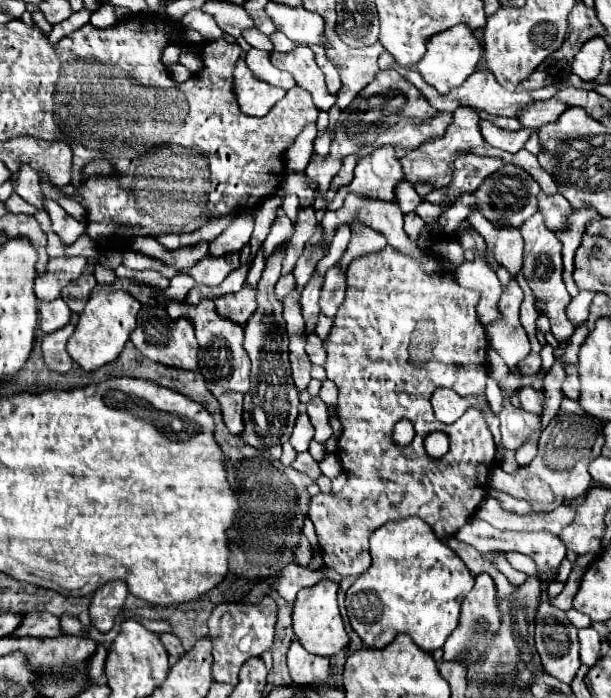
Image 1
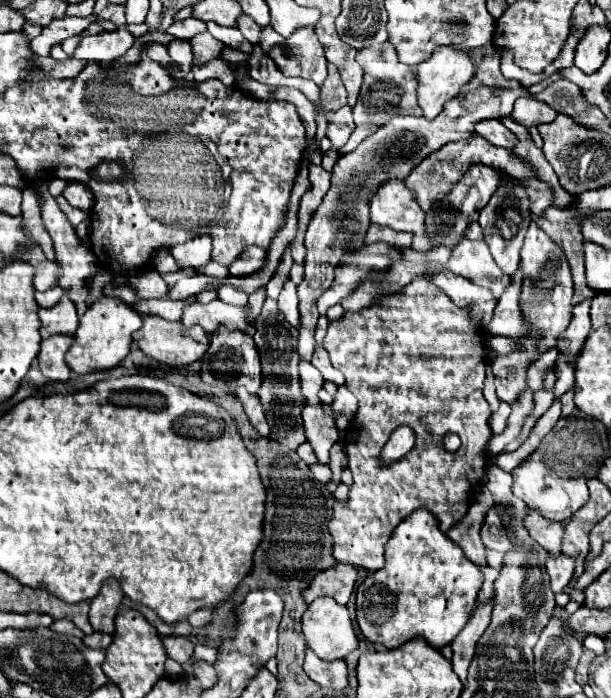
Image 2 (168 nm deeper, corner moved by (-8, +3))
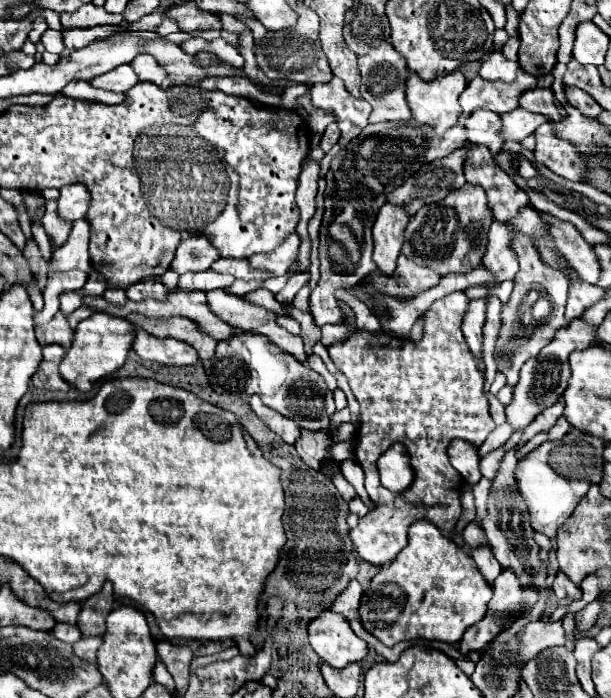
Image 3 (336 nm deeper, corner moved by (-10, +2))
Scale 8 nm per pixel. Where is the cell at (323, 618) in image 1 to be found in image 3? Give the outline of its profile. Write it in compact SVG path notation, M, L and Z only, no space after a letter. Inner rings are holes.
M334 611L320 613L308 627L310 645L320 659L336 669L342 669L354 661L362 661L368 653L366 641L362 641L344 619Z

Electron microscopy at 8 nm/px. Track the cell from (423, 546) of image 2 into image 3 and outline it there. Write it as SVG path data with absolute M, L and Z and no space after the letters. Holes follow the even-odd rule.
M416 521L408 531L408 545L396 555L386 571L378 571L370 581L370 587L362 595L360 617L366 631L370 631L384 645L394 647L400 641L410 639L428 639L428 641L444 641L458 643L464 631L476 625L486 615L486 605L492 599L492 585L480 575L474 559L460 549L450 537L442 535L442 531L430 521ZM390 587L398 587L404 593L390 593Z

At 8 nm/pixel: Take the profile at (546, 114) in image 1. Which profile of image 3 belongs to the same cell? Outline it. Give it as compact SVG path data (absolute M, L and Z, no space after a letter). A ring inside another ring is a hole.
M518 107L516 111L508 111L508 115L500 115L502 119L502 127L500 133L504 137L504 141L524 141L540 123L546 123L544 115L538 113L530 113L522 107Z

